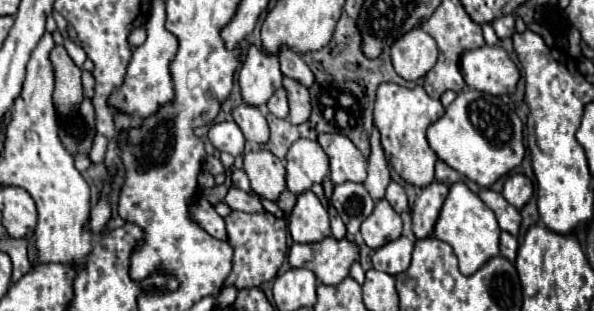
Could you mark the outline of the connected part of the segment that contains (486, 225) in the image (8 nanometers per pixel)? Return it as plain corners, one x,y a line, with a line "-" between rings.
456,182
450,186
450,192
442,204
442,210
440,210
436,226
434,226
434,236
452,246
454,254
458,256
462,274
466,274
466,276
474,274
490,258
500,254
500,250
498,250
500,232
502,230
496,222
494,212
474,192
470,192
464,182

